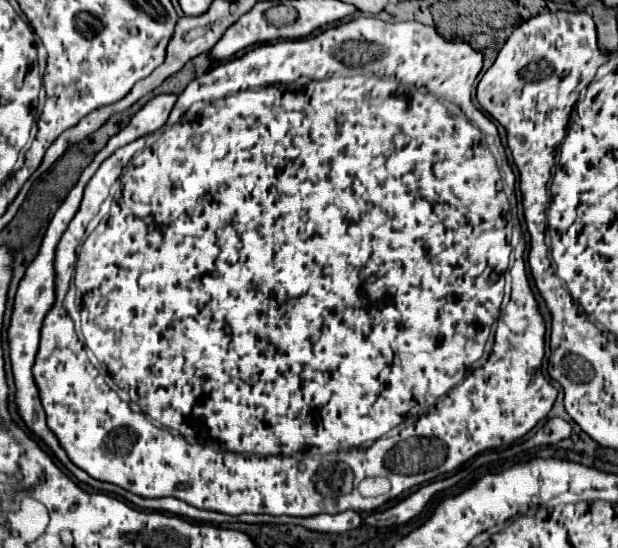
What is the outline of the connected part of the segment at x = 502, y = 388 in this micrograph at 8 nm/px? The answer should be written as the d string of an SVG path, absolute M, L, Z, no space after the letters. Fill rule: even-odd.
M360 16L310 38L260 44L238 58L220 62L189 83L178 96L162 128L118 148L106 158L86 184L82 204L58 242L54 264L56 293L67 293L74 275L74 284L80 294L84 342L94 352L98 368L90 364L84 346L74 332L72 318L64 308L62 296L56 297L54 308L50 308L50 314L46 314L46 320L42 322L40 348L32 368L46 412L46 424L54 436L58 436L58 442L62 442L70 460L88 476L116 484L136 496L174 496L190 506L222 514L312 516L322 512L338 514L344 510L372 512L388 500L398 498L402 492L456 470L480 452L512 444L546 418L558 390L549 378L542 376L540 369L546 326L526 278L522 258L524 244L514 248L514 266L510 272L512 296L506 310L500 312L504 272L512 250L510 208L515 211L517 206L516 179L494 122L472 104L472 84L480 70L480 52L464 42L444 40L432 26L420 22L392 24L372 16ZM98 208L110 208L110 214L82 242L86 226L98 214ZM81 243L76 260L76 246ZM150 310L158 310L158 322L150 318ZM498 314L500 320L494 348L482 366L470 370L472 364L482 358L490 326ZM102 376L108 376L112 386L104 382ZM114 384L130 396L130 402L134 402L140 412L134 412L132 404L120 398ZM324 456L344 462L354 472L354 490L350 494L326 498L316 490L312 476L318 472ZM368 476L388 478L392 484L390 492L380 498L360 496L356 486Z

